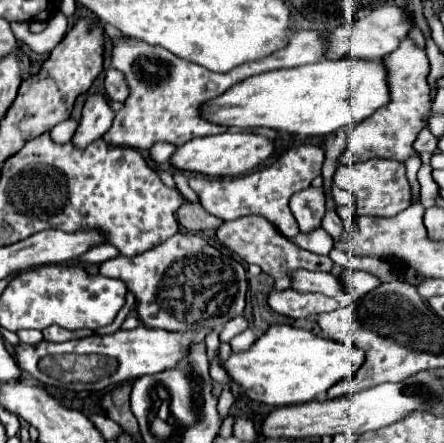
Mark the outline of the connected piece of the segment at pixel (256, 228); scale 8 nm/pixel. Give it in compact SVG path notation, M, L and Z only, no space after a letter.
M247 215L235 221L227 221L217 229L217 239L231 251L235 251L241 259L247 263L259 265L265 273L277 277L283 277L289 271L295 269L309 269L309 271L327 271L327 255L317 255L311 251L305 251L297 245L293 245L287 237L283 237L267 219L261 215Z

